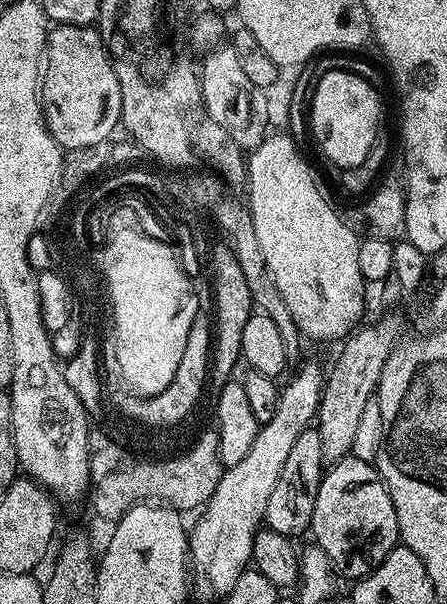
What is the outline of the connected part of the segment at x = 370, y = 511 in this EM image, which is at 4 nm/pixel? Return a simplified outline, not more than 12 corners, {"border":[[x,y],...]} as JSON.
{"border":[[372,462],[324,472],[309,533],[351,579],[400,544]]}

